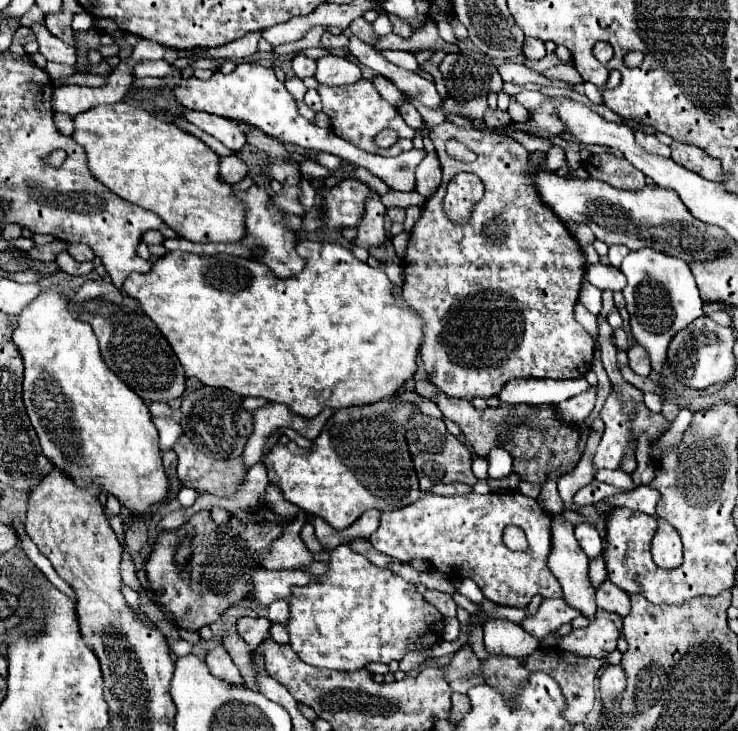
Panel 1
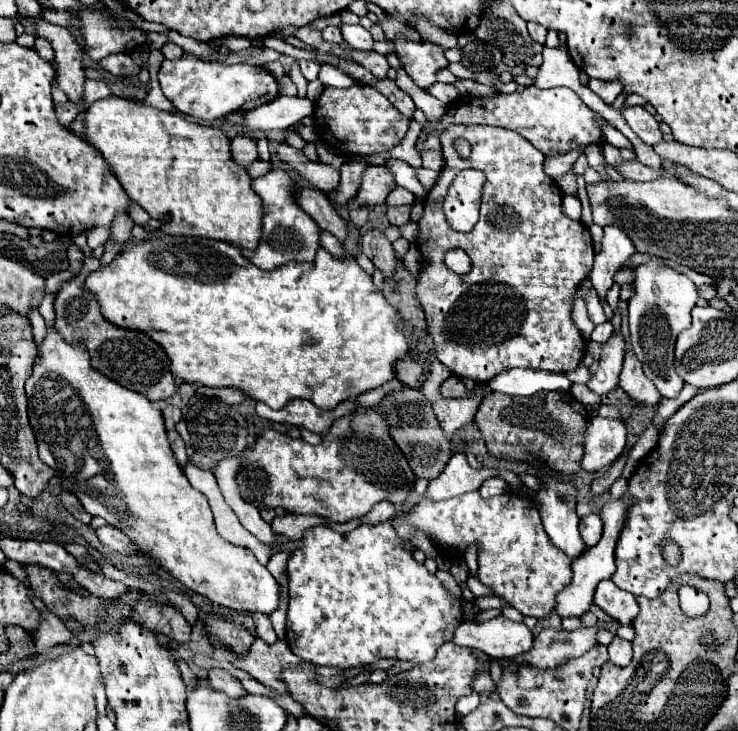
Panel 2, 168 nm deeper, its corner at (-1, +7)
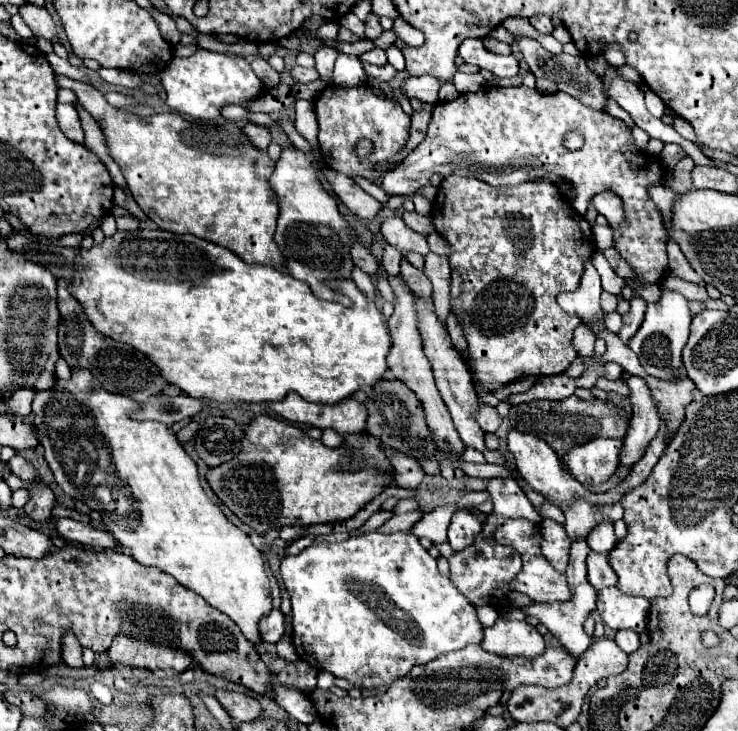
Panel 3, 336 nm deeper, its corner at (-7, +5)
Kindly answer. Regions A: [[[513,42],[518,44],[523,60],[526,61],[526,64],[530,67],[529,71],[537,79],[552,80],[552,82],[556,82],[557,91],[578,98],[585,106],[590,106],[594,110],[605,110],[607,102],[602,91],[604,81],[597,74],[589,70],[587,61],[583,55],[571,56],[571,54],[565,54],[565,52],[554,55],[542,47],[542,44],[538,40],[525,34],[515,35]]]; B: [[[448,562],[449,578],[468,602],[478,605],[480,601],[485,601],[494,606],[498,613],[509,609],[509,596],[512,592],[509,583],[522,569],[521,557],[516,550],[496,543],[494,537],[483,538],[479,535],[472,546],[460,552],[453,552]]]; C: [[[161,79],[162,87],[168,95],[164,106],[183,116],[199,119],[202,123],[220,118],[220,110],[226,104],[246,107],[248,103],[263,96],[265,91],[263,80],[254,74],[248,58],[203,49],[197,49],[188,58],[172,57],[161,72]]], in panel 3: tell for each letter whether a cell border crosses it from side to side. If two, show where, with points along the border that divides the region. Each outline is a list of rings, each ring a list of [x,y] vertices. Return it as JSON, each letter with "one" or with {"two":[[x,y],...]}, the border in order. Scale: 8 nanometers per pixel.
{"A":"one","B":"one","C":"one"}

